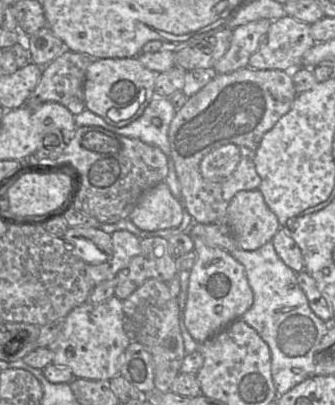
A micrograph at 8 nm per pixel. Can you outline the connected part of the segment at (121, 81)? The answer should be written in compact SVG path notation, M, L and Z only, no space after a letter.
M137 57L93 59L85 75L85 107L110 126L126 127L142 115L155 96L156 75L144 67Z

